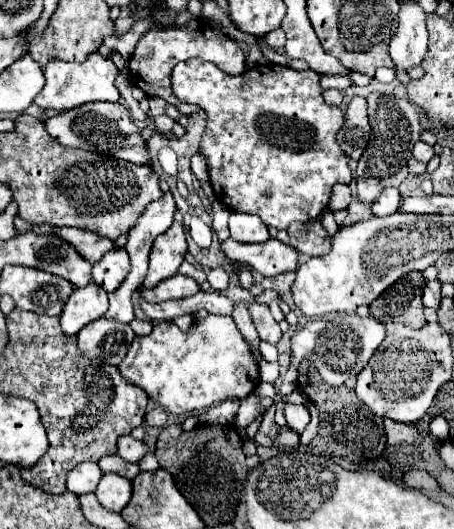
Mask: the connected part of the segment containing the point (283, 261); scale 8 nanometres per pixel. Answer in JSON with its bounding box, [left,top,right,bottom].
[221,239,299,275]

